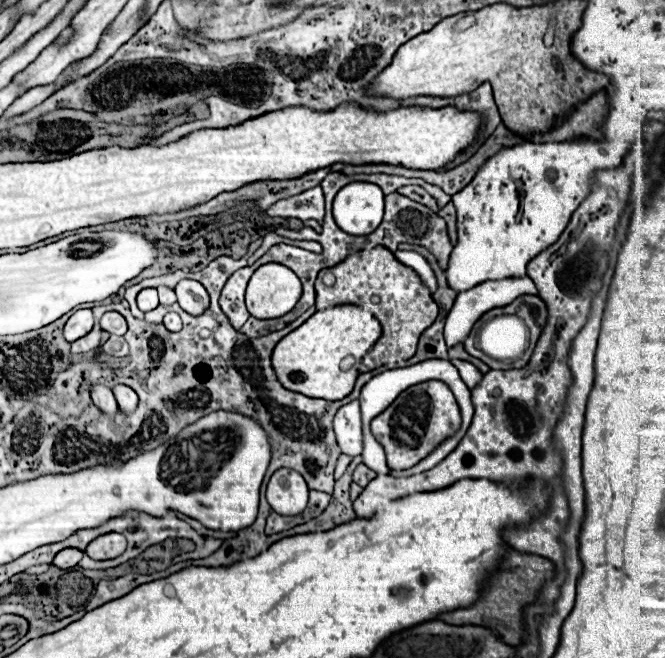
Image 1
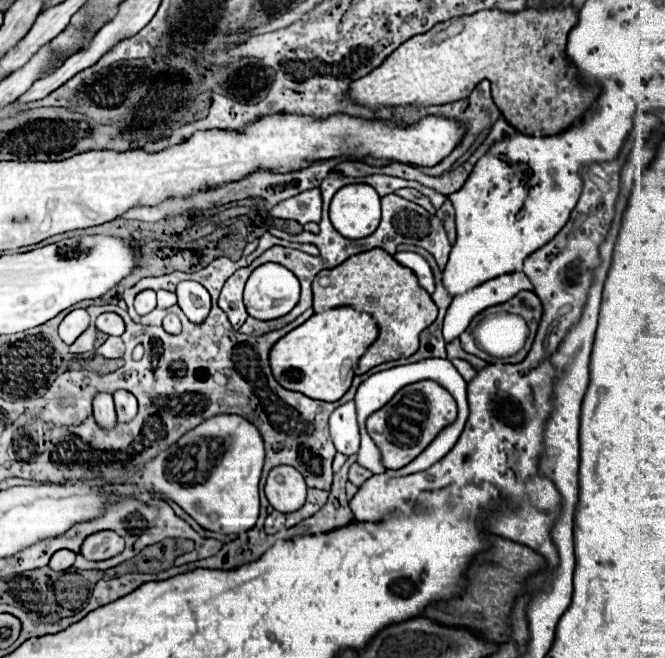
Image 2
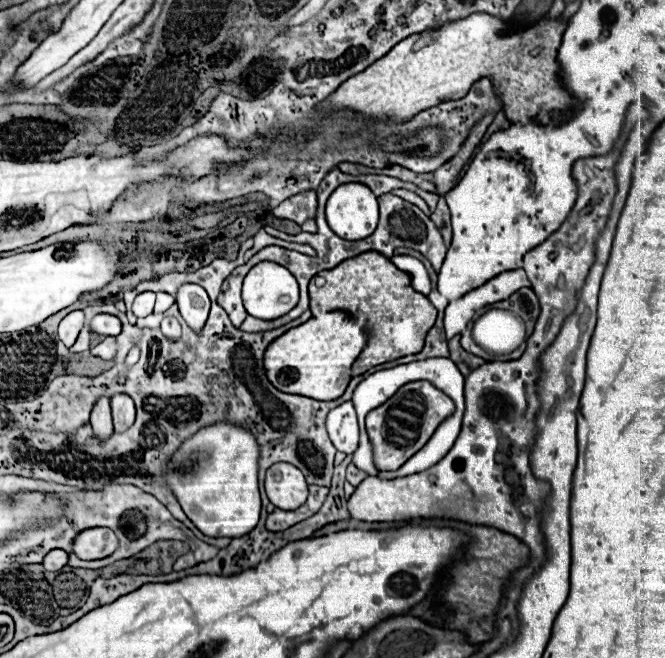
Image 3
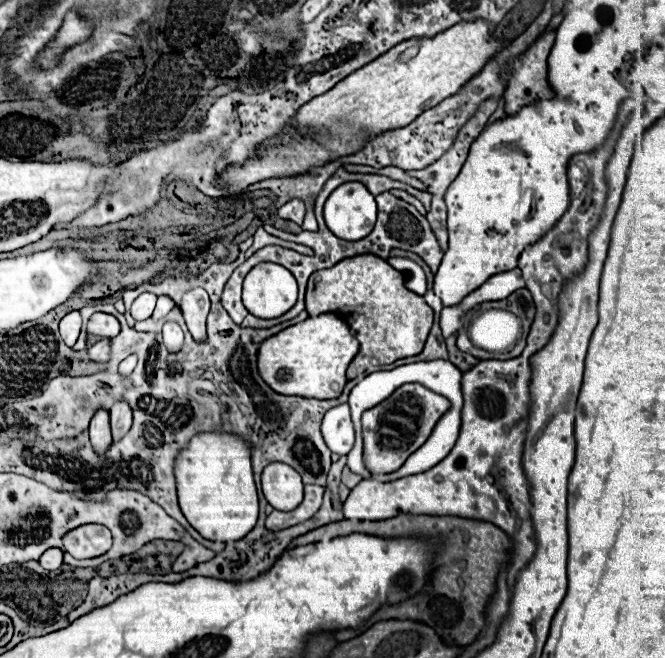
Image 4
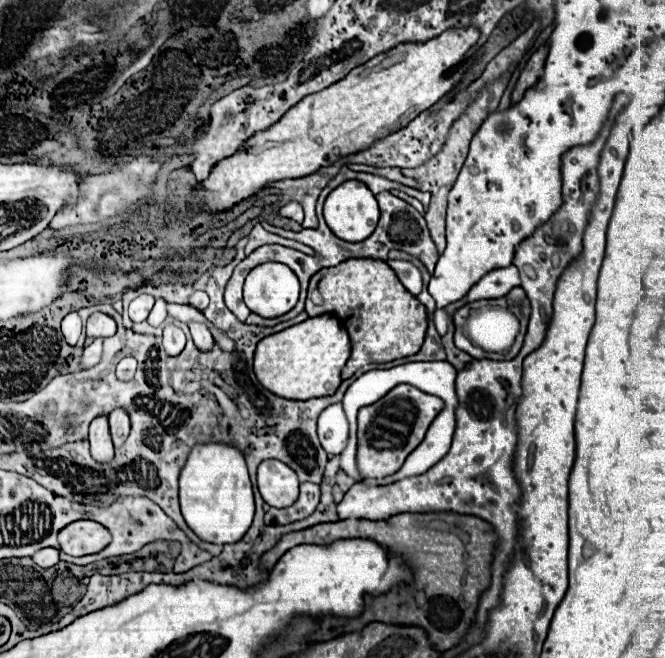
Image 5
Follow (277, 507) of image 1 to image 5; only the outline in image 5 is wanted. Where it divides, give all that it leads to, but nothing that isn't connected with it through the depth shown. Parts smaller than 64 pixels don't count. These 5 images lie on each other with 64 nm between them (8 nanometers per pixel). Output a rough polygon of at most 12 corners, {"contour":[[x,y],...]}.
{"contour":[[278,460],[258,468],[266,504],[288,508],[300,494],[296,472]]}

